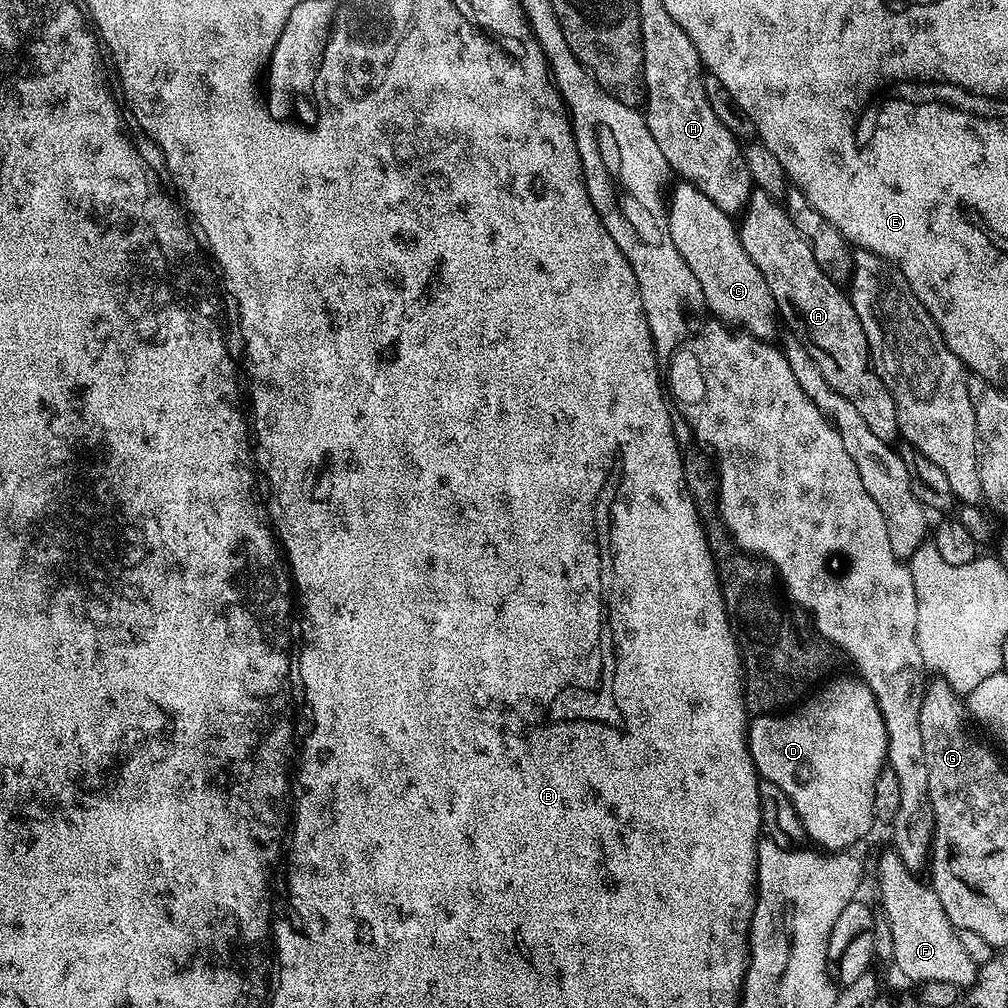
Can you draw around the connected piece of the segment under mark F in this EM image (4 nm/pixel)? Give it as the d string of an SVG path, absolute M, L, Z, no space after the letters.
M895 850L884 852L876 864L876 880L880 883L880 904L888 919L888 932L892 935L892 956L900 972L915 982L950 982L961 990L976 983L978 965L962 947L960 932L946 918L938 894L931 883L919 880L917 873L908 868Z

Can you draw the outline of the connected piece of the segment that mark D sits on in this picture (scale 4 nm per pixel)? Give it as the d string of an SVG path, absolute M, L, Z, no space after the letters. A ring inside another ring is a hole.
M852 676L829 679L829 684L818 689L797 712L756 714L748 721L748 749L757 776L774 782L774 786L787 794L802 822L805 837L821 844L816 846L824 850L851 849L851 844L858 843L871 830L876 820L875 778L885 768L888 758L888 735L878 702L870 686Z

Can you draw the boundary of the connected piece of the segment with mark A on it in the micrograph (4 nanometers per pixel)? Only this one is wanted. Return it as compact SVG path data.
M754 190L739 217L738 231L742 250L746 250L750 262L762 270L766 286L770 286L770 294L774 294L779 319L783 323L785 320L793 328L789 329L796 339L804 343L810 358L814 358L818 370L822 370L822 378L826 378L826 382L830 382L832 389L842 394L846 402L856 407L858 415L877 438L895 441L900 427L894 398L880 381L872 363L862 322L858 322L858 314L854 314L847 291L837 281L831 280L818 262L814 262L806 238L794 230L794 222L790 222L783 203L775 196Z

